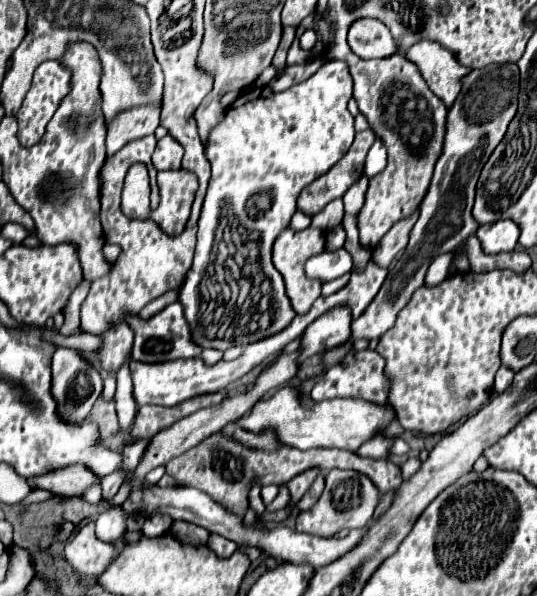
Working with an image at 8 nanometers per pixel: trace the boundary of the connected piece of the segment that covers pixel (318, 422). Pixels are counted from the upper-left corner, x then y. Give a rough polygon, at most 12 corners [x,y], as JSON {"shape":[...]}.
{"shape":[[284,386],[236,420],[298,450],[354,452],[394,418],[356,398]]}

